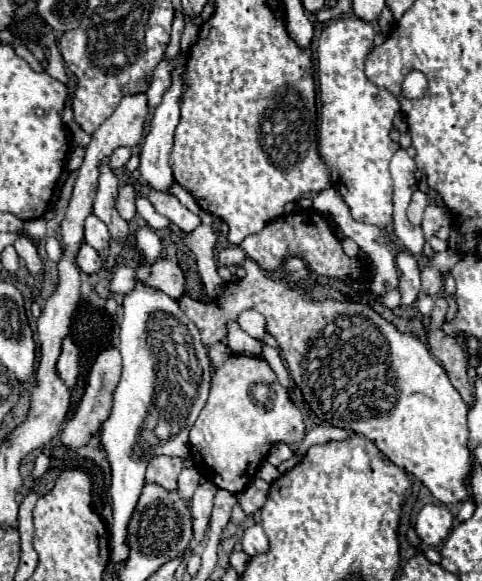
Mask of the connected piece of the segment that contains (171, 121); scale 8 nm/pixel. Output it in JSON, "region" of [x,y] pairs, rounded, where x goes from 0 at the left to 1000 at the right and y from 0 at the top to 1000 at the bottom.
{"region":[[[373,114],[373,117],[361,120],[361,127],[357,127],[357,148],[340,162],[336,179],[320,189],[311,227],[299,238],[295,262],[290,262],[290,289],[286,289],[290,293],[290,303],[324,330],[353,330],[353,324],[361,320],[361,303],[357,303],[357,289],[353,289],[353,262],[357,262],[361,224],[365,224],[369,207],[373,207],[373,165],[386,155],[386,148],[378,141],[378,127],[382,127],[382,114]]]}

